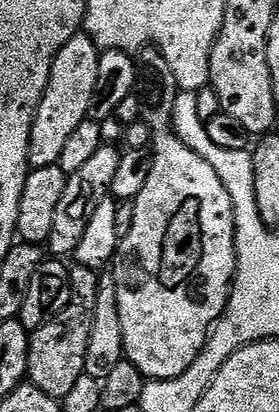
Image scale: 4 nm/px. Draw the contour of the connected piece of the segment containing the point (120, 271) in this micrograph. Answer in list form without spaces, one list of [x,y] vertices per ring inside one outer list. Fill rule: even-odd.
[[[140,50],[135,53],[134,59],[138,73],[134,95],[138,98],[140,120],[152,131],[152,144],[150,143],[152,169],[150,170],[150,178],[146,178],[146,186],[142,186],[142,190],[136,195],[134,218],[130,230],[125,236],[121,236],[119,244],[116,245],[116,254],[110,265],[110,275],[112,281],[116,283],[118,318],[122,322],[125,357],[148,380],[169,380],[170,378],[178,378],[178,374],[190,370],[194,358],[198,358],[202,346],[208,340],[212,325],[224,313],[224,307],[228,305],[228,296],[232,292],[232,280],[236,276],[236,223],[234,222],[230,194],[226,194],[226,186],[222,186],[218,174],[214,174],[214,166],[210,166],[210,162],[206,162],[201,156],[194,154],[194,150],[187,148],[176,136],[176,131],[172,129],[172,111],[178,89],[170,66],[166,66],[166,58],[162,58],[162,54],[155,50]]]

